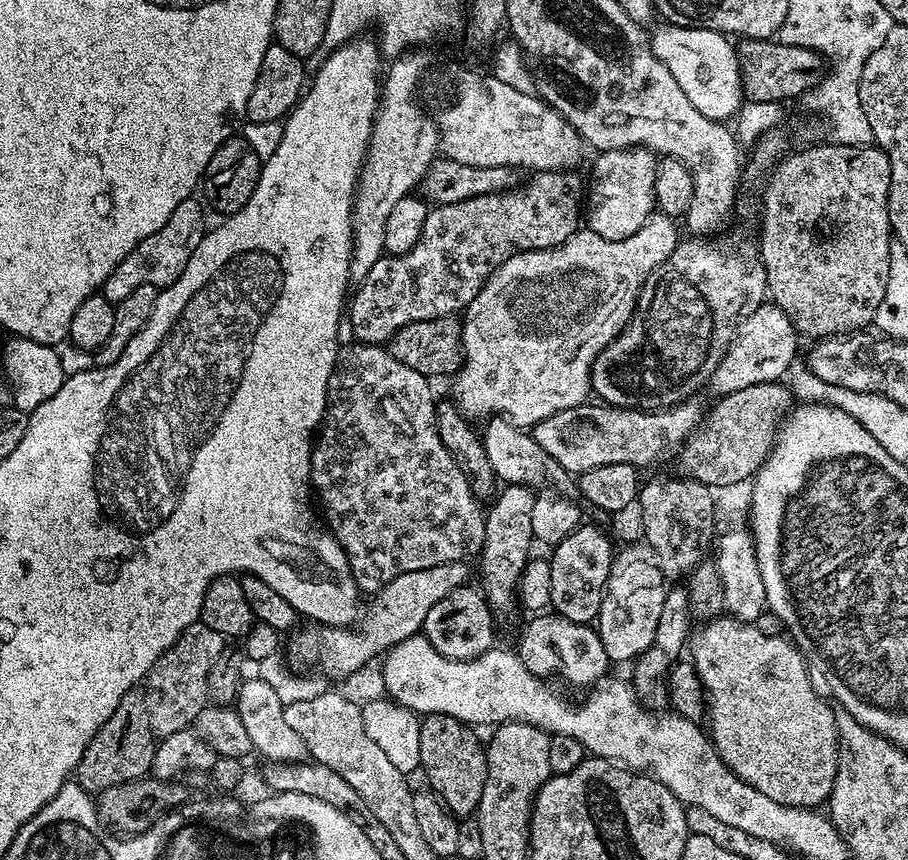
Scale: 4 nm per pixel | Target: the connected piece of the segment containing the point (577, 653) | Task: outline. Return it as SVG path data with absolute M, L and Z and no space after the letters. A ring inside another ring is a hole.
M536 614L524 628L520 636L518 655L534 675L541 678L561 676L568 684L576 688L587 689L609 675L610 661L603 649L595 627L578 622L570 622L559 614Z

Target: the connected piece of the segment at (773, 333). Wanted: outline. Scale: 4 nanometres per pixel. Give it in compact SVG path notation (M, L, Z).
M765 302L746 318L746 322L742 322L742 326L738 326L722 362L718 362L714 370L710 388L721 397L746 386L758 386L758 382L783 381L796 364L796 340L798 333L790 318L777 304Z

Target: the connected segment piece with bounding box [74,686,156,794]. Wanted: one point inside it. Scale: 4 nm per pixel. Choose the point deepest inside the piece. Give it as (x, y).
(119, 752)

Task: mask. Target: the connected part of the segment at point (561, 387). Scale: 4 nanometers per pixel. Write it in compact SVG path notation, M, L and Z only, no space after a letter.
M656 210L636 233L631 234L628 238L622 238L621 241L610 241L589 230L577 230L560 245L532 252L516 253L506 263L500 265L485 280L482 290L474 298L474 302L470 302L462 313L460 340L464 344L464 363L454 376L454 381L456 380L454 400L460 411L472 418L475 416L503 417L512 421L520 429L528 430L533 424L542 422L542 418L550 418L550 414L554 414L558 410L570 410L570 406L585 403L592 392L592 364L596 360L597 354L615 338L617 332L622 331L628 325L632 311L636 308L636 300L640 297L640 287L655 268L662 266L662 262L666 262L666 258L670 258L670 254L674 254L676 245L680 243L682 236L681 233L676 233L676 224L677 221L673 217Z

